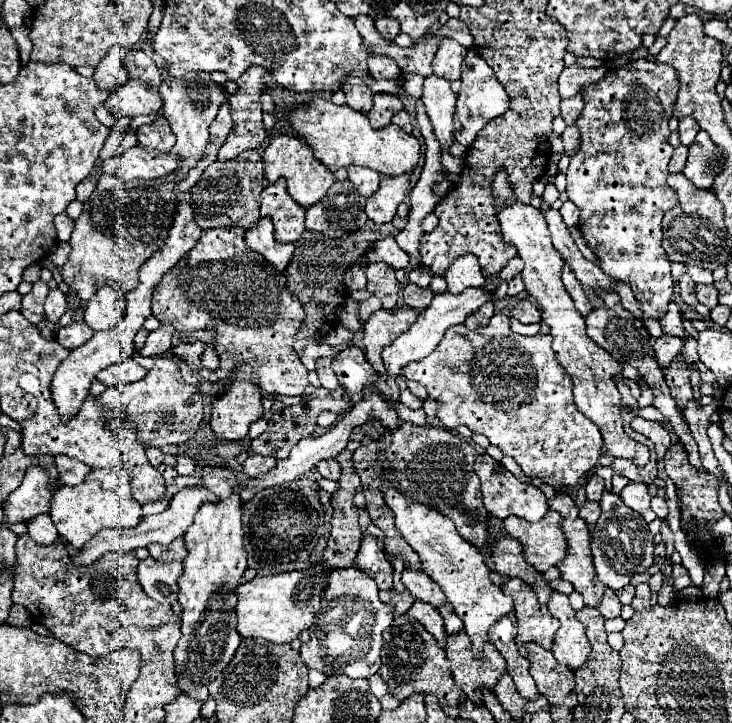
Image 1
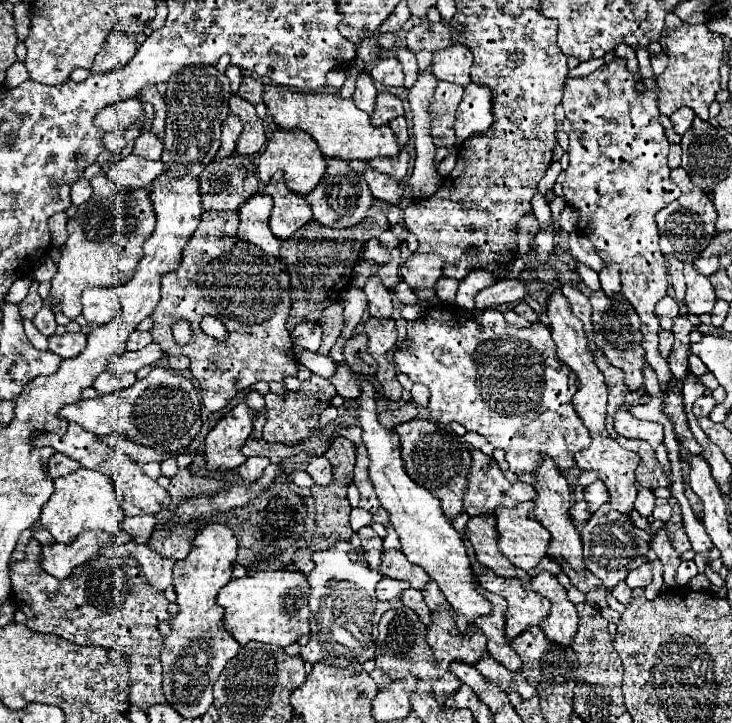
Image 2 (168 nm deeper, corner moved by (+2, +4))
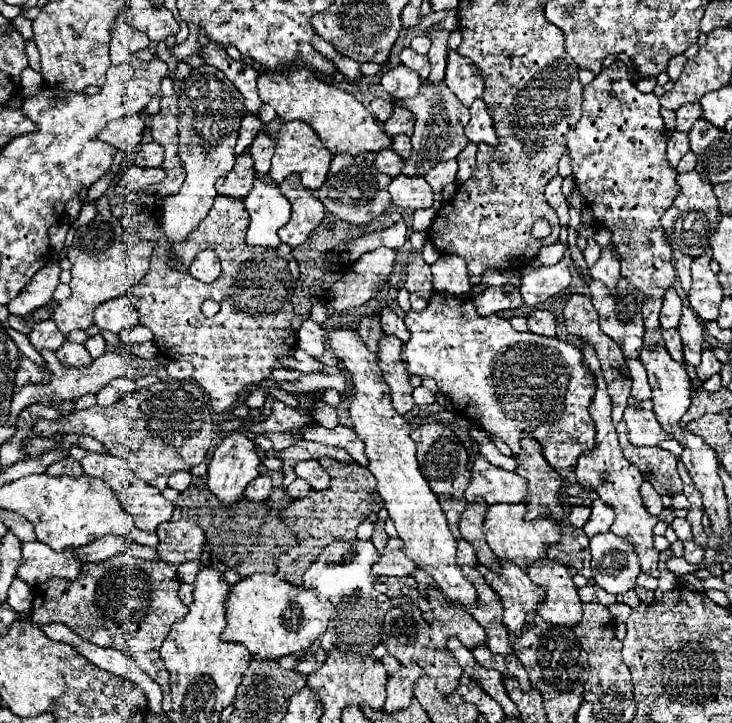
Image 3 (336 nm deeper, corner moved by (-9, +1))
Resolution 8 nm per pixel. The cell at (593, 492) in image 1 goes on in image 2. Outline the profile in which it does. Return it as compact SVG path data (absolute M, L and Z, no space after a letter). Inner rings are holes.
M595 480L585 488L585 500L589 504L589 512L595 512L603 502L609 500L609 492L605 490L605 484L601 480Z

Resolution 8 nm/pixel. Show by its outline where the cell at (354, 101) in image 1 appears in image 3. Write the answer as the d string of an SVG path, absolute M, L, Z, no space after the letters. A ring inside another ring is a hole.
M374 99L374 101L372 101L372 105L370 105L372 115L374 115L380 123L384 123L386 119L390 119L392 109L394 109L394 105L392 105L388 99Z

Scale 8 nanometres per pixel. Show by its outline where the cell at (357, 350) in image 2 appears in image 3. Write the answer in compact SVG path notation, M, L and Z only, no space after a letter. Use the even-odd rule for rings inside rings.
M378 313L374 315L368 315L360 321L358 325L358 335L362 337L362 341L366 343L366 347L372 351L372 353L378 353L378 341L380 337L384 335L382 333L382 327L380 327L380 319L378 319Z

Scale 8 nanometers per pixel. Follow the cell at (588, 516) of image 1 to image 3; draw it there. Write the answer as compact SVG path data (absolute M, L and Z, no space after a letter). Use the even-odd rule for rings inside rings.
M580 505L580 507L572 507L570 509L570 515L568 515L568 523L572 527L582 527L590 517L590 507L586 505Z

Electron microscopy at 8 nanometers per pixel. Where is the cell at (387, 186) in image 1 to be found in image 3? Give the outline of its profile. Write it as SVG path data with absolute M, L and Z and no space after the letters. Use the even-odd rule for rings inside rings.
M382 149L380 153L376 153L374 163L376 163L376 167L378 167L382 173L386 173L386 175L390 175L390 177L396 177L396 175L400 175L400 171L402 171L404 159L398 157L396 153L392 153L392 149Z

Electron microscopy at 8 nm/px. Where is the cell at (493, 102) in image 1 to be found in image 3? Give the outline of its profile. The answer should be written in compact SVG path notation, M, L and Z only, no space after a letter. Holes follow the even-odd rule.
M476 99L472 103L470 115L472 115L470 123L464 127L466 137L472 143L486 143L486 145L496 147L498 145L498 137L496 137L496 131L494 131L494 123L492 123L492 117L488 115L486 105L484 105L482 99Z

